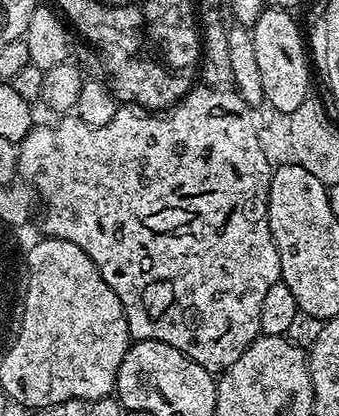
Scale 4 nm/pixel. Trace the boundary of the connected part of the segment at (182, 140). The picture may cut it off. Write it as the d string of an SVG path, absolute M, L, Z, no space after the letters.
M194 85L190 88L181 102L175 104L170 110L165 111L146 111L142 107L133 105L119 106L116 117L112 117L112 121L108 121L108 125L100 125L93 127L92 125L84 125L84 121L80 121L77 117L62 117L59 123L42 123L30 128L30 131L22 142L18 144L18 175L21 176L26 183L34 188L37 198L41 200L40 215L42 211L42 232L43 236L52 239L63 239L64 241L72 241L76 245L80 245L80 249L84 249L88 253L91 261L98 266L100 277L104 277L104 281L108 281L108 289L112 289L112 293L116 293L116 297L120 297L120 305L126 314L128 321L128 329L130 330L131 340L151 339L152 341L160 341L164 345L172 345L172 349L176 349L180 353L184 353L192 361L196 361L196 365L200 365L206 371L211 373L221 373L232 365L232 361L237 361L240 353L244 353L244 349L248 349L248 345L252 345L252 341L262 334L260 329L260 304L264 302L264 296L267 295L268 289L272 289L272 285L279 283L282 277L280 269L280 253L276 249L276 241L272 237L272 229L270 228L270 218L268 217L268 209L270 208L270 176L272 174L272 162L266 156L266 151L262 148L262 139L258 136L258 123L254 120L255 108L250 106L237 90L227 89L226 87L208 87L205 85Z

